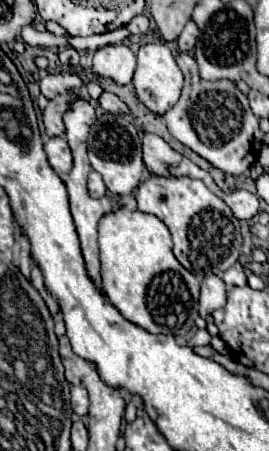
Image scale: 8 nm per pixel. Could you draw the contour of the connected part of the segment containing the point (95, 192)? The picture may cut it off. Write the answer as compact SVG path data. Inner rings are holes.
M91 171L91 173L89 173L89 183L87 183L87 187L89 187L89 195L91 195L91 197L103 197L103 195L107 193L107 187L105 187L105 183L103 183L103 177L101 177L97 171Z

